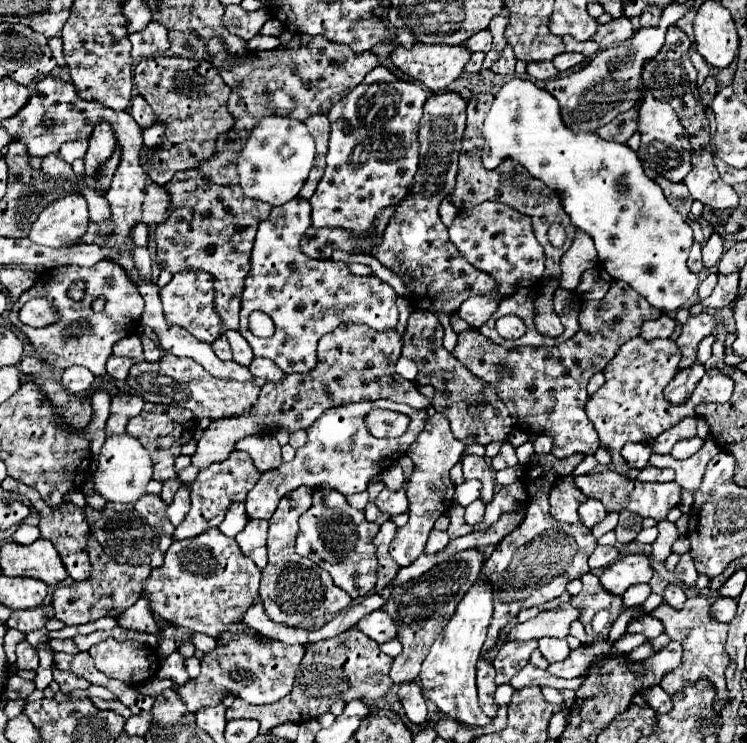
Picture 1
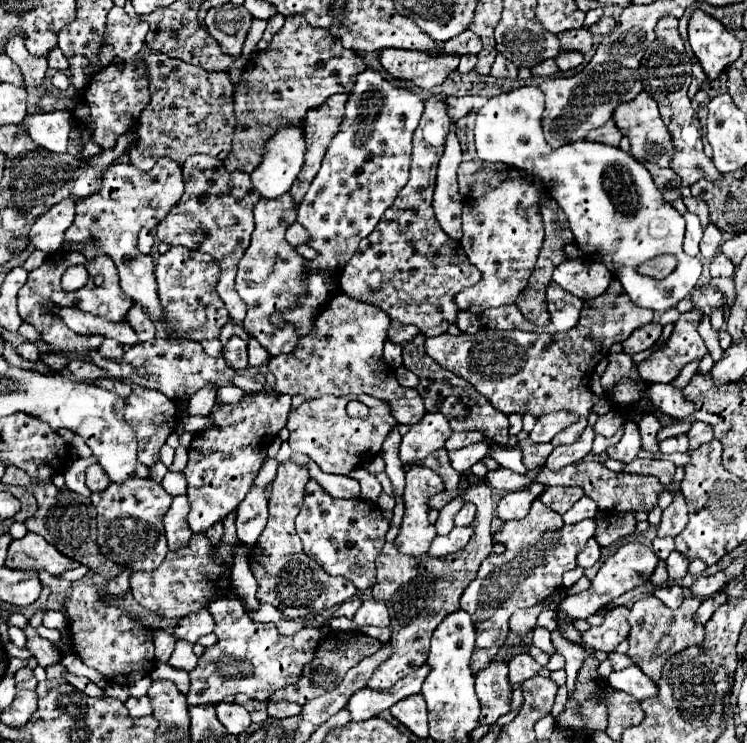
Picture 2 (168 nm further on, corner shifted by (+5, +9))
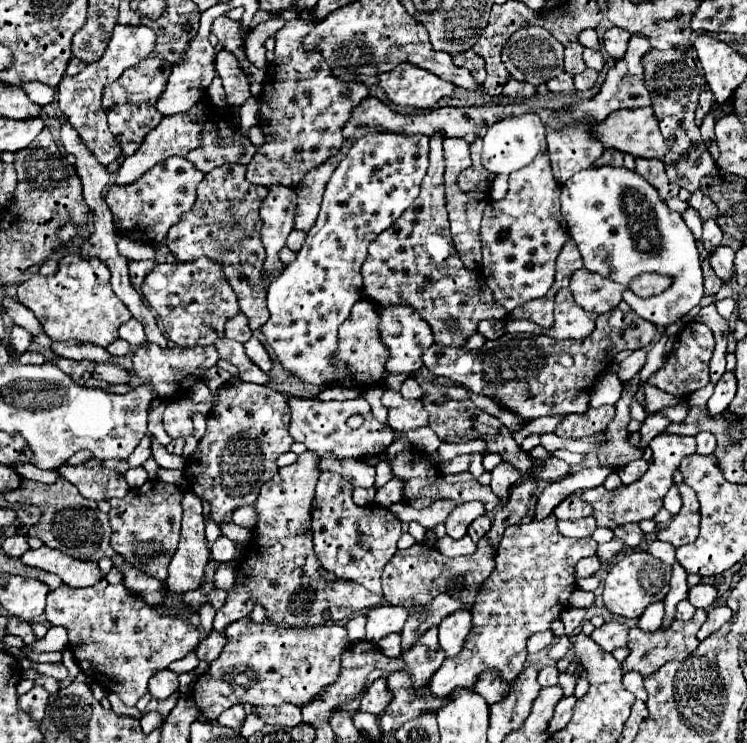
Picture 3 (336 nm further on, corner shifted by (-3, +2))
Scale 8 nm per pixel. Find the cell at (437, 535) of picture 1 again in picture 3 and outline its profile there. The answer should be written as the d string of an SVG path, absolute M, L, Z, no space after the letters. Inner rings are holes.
M470 501L470 503L462 503L462 505L456 505L454 511L450 513L450 517L446 519L446 533L454 539L460 539L466 535L466 529L468 525L476 519L484 515L484 505L482 501Z

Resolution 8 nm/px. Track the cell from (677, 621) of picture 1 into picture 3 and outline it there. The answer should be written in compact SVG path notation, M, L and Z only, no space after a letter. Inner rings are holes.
M698 609L694 613L694 617L690 621L672 621L672 625L668 629L660 627L656 629L654 633L648 633L648 631L642 631L640 627L632 627L630 629L630 637L628 637L628 647L630 647L630 655L626 657L626 661L622 663L622 673L628 673L628 671L638 671L642 677L648 677L652 673L656 673L664 663L668 661L682 661L686 659L696 647L698 647L698 639L696 639L696 633L700 629L700 625L706 621L706 611Z

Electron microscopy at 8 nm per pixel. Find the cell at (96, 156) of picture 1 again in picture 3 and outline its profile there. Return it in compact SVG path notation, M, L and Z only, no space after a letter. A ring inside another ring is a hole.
M150 57L146 61L140 61L134 67L126 69L118 81L104 87L102 107L108 115L110 131L114 133L114 137L118 137L124 157L132 155L144 141L146 133L150 133L150 129L154 129L162 121L162 115L156 111L156 101L162 95L162 89L166 87L170 69L172 69L172 65L162 61L160 57Z

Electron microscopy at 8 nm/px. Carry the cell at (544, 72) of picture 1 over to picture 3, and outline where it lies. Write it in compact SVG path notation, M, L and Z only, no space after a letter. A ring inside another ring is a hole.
M560 73L558 77L554 77L552 81L546 83L550 91L560 91L560 93L574 93L574 83L572 83L572 75L570 73Z

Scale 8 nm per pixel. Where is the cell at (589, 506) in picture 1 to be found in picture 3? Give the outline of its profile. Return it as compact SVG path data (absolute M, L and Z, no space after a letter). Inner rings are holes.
M590 515L578 521L558 521L558 529L566 537L590 537L596 529L596 519Z

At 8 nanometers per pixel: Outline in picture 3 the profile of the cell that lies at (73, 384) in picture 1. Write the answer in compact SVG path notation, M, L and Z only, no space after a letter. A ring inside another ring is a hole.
M112 363L96 365L92 377L100 379L100 381L106 381L106 383L128 383L130 381L130 373L124 367L112 365Z

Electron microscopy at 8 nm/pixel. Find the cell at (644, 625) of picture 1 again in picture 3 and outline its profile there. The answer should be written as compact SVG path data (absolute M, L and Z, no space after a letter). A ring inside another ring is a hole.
M606 621L602 627L594 629L590 635L602 651L612 653L618 647L628 647L628 627L620 621Z

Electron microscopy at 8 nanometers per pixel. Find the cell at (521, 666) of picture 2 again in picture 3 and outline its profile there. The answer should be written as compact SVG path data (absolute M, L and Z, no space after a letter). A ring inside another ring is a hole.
M544 667L538 671L538 683L542 687L550 687L550 685L556 685L558 683L558 671L556 667Z

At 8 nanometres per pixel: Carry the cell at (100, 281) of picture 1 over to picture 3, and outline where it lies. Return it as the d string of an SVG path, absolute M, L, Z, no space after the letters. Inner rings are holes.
M70 253L60 259L56 275L34 275L28 281L20 283L18 301L38 317L44 333L52 341L76 339L106 347L114 339L118 339L118 325L132 319L128 307L116 297L110 287L110 269L102 261L88 261L78 253Z

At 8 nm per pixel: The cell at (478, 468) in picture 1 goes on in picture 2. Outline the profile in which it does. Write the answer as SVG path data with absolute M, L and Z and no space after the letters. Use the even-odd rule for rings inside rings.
M468 472L468 476L470 476L470 486L464 490L464 494L462 494L462 498L466 498L468 502L474 502L476 504L476 520L474 520L474 534L472 534L472 538L470 538L470 542L468 542L468 546L464 548L464 550L460 550L460 552L454 552L454 554L448 554L448 556L440 556L440 558L436 558L436 556L428 556L428 554L422 554L422 556L414 556L414 558L410 558L410 556L406 556L406 554L400 554L396 548L394 548L394 544L390 544L390 542L386 542L386 546L382 548L382 552L378 554L378 558L376 558L376 570L378 570L378 582L376 582L376 586L372 588L372 594L374 594L374 598L376 600L384 600L386 604L388 604L388 610L390 610L390 618L392 618L392 624L390 624L390 630L392 630L392 638L390 638L390 644L392 644L392 648L394 648L394 654L382 664L382 666L378 666L378 670L374 670L374 674L370 676L370 680L368 680L368 688L372 688L372 690L384 690L384 688L390 688L390 686L394 686L400 678L404 678L406 674L410 674L410 672L414 672L418 666L422 666L424 662L426 662L426 658L428 658L428 650L430 650L430 638L432 638L432 632L436 630L436 626L438 626L438 622L442 622L442 618L446 618L446 614L452 614L454 610L458 610L460 608L460 596L462 596L462 592L466 590L466 586L472 582L472 578L476 576L476 572L478 572L478 568L480 568L480 564L482 564L482 560L492 552L492 518L494 518L494 502L492 502L492 496L490 496L490 488L486 486L486 482L482 482L482 478L478 478L478 476L472 476L470 472Z

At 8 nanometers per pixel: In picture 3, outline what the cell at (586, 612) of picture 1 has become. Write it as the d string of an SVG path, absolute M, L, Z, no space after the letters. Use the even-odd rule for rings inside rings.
M574 591L570 597L570 605L572 607L592 607L594 605L594 595L592 593L582 593L582 591Z

